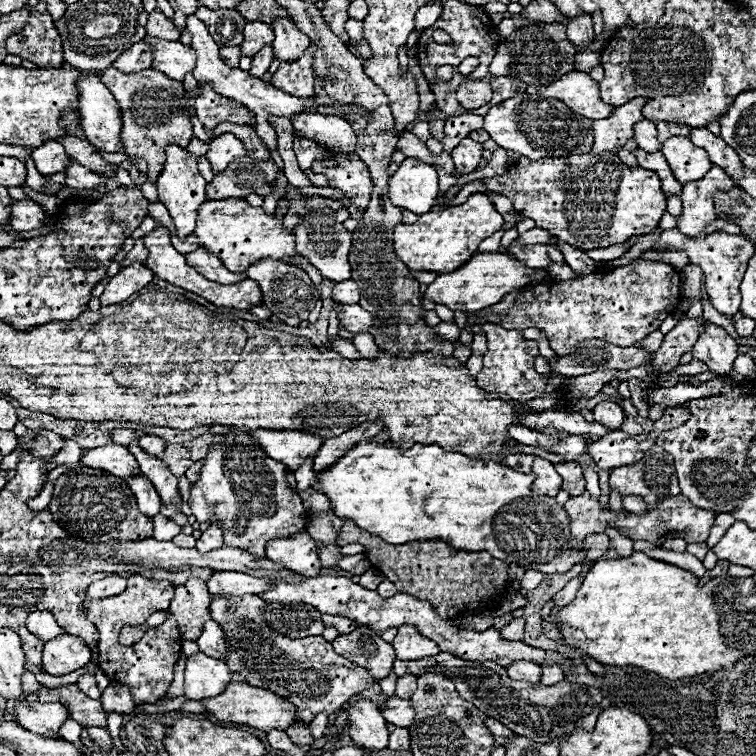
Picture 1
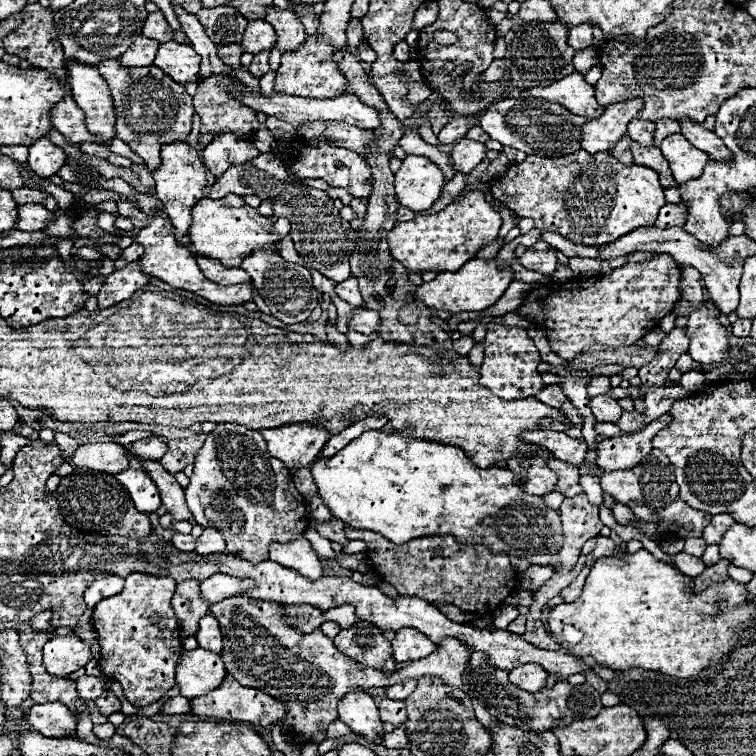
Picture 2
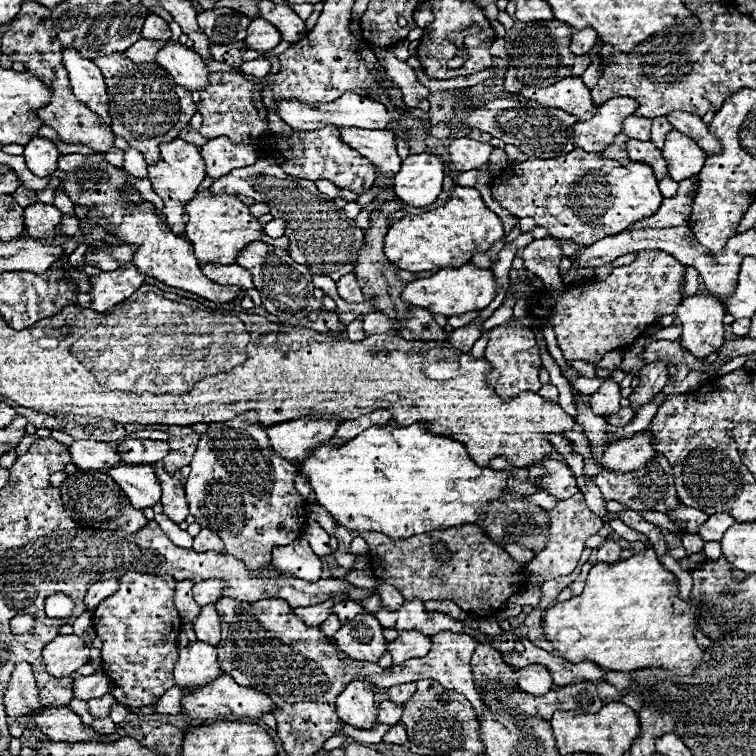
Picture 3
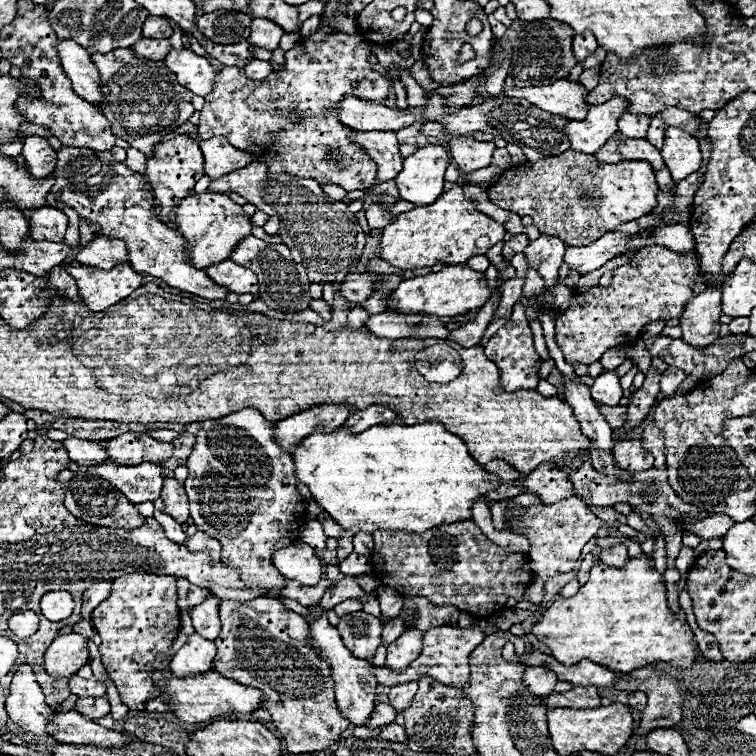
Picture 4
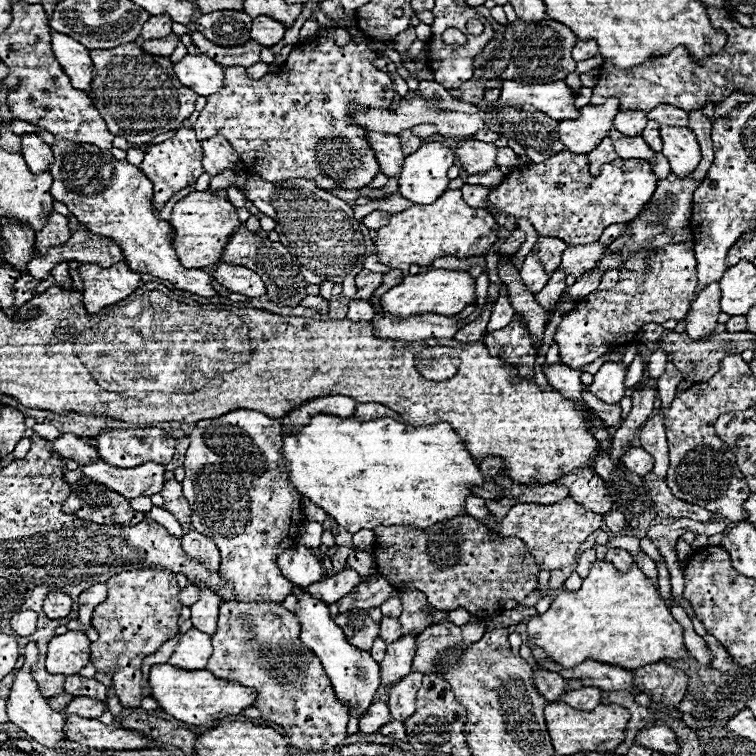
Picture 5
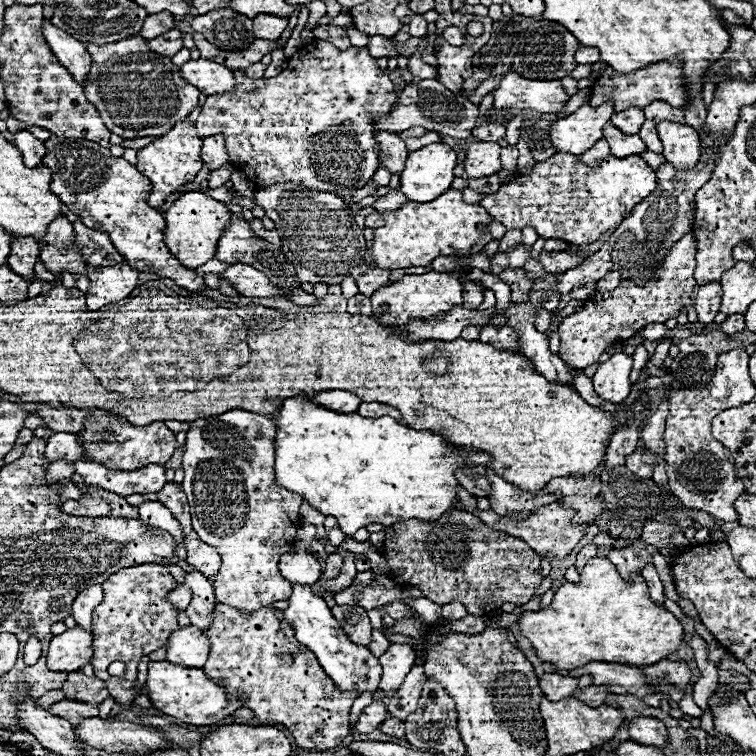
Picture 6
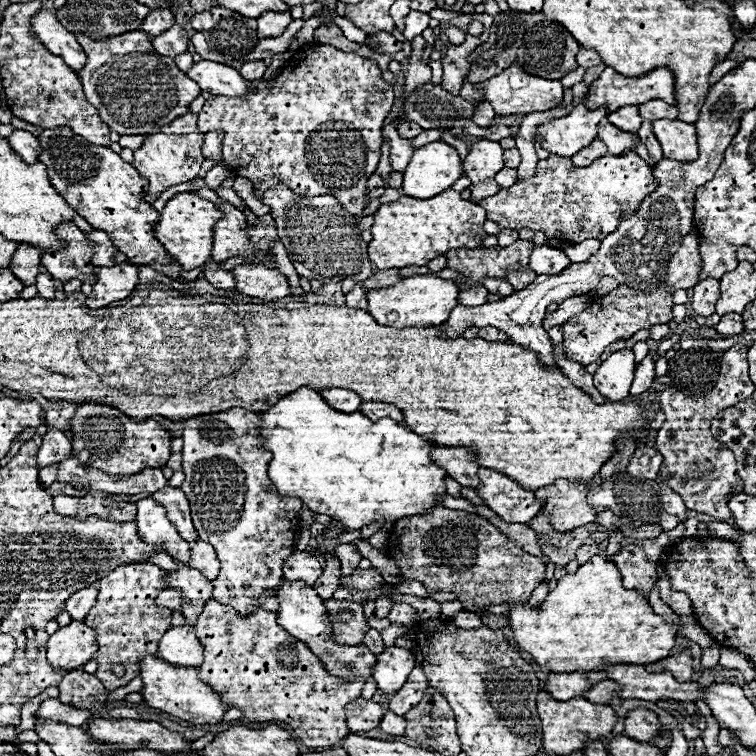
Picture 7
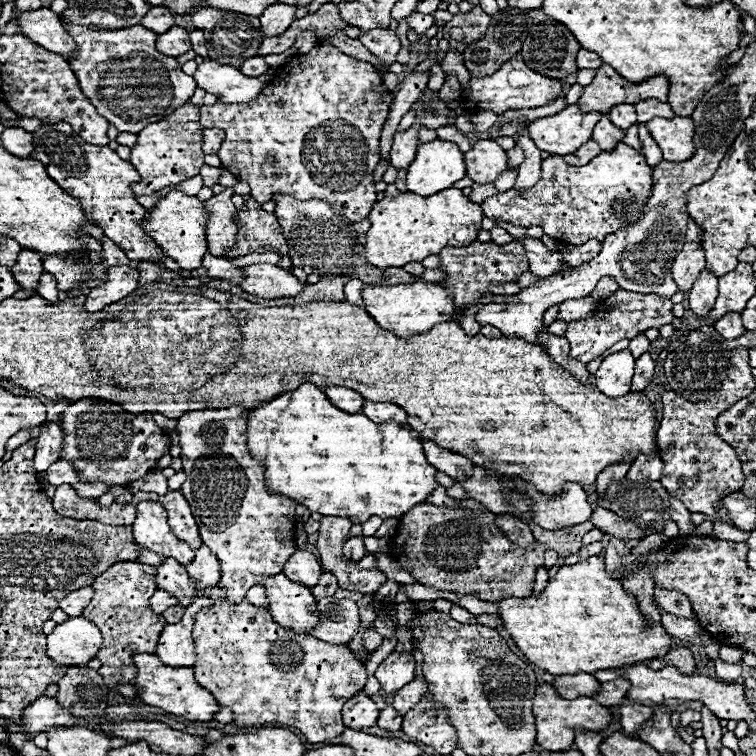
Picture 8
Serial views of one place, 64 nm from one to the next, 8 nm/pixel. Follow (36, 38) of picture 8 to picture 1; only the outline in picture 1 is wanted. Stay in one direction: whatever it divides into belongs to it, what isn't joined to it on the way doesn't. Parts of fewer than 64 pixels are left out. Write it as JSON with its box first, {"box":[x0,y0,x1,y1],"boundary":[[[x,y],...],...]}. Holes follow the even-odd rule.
{"box":[78,72,122,152],"boundary":[[[92,72],[78,80],[80,114],[86,140],[102,152],[118,152],[122,148],[122,110],[110,90]]]}

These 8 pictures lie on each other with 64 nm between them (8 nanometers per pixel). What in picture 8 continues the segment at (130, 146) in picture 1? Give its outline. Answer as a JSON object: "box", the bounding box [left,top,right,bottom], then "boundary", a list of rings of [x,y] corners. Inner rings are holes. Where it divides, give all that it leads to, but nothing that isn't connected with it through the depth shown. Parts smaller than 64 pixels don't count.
{"box":[64,24,196,134],"boundary":[[[64,24],[78,44],[76,58],[70,60],[72,70],[78,76],[82,92],[120,132],[138,134],[144,126],[164,120],[178,106],[188,102],[196,90],[192,76],[180,70],[176,58],[160,54],[156,50],[156,38],[152,30],[144,30],[140,24],[126,30],[96,30],[84,26]],[[144,52],[144,54],[134,54]]]}

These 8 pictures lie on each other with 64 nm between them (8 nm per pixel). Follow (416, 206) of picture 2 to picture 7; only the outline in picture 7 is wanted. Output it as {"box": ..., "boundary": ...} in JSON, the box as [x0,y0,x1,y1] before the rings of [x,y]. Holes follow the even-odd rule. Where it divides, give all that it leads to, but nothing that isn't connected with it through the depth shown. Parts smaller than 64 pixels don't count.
{"box":[402,142,462,200],"boundary":[[[432,142],[416,148],[404,170],[402,192],[412,198],[428,200],[448,190],[462,176],[462,162],[456,148]]]}

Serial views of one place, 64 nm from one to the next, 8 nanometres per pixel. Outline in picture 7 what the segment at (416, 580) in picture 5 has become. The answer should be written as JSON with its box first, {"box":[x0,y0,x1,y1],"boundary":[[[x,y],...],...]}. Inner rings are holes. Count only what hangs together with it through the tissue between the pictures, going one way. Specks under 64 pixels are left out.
{"box":[386,506,544,612],"boundary":[[[436,506],[426,516],[396,520],[392,530],[388,532],[386,554],[396,560],[396,566],[400,568],[404,580],[418,580],[426,586],[428,592],[452,592],[470,612],[474,608],[486,608],[502,602],[528,602],[530,594],[544,580],[542,560],[524,552],[518,544],[514,544],[514,540],[502,534],[486,518],[464,510],[448,510],[444,506]]]}

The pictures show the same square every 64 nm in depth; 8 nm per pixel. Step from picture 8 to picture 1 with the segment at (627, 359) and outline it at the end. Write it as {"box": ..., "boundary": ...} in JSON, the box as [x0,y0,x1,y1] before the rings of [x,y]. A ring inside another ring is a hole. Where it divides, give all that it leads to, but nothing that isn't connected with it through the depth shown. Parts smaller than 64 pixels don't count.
{"box":[592,400,624,430],"boundary":[[[610,400],[600,402],[600,404],[592,410],[592,414],[594,414],[594,422],[606,426],[608,430],[620,430],[622,420],[624,420],[622,408],[620,408],[618,404],[610,402]]]}

